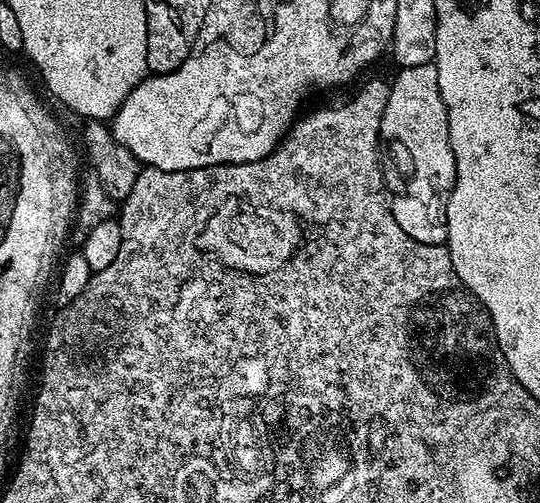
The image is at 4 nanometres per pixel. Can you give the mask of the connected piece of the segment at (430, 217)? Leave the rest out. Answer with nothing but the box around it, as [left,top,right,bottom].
[382,63,456,245]

